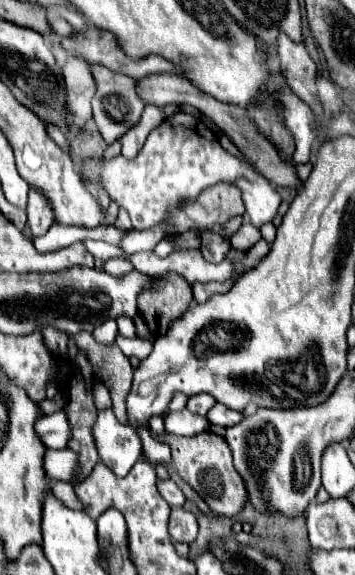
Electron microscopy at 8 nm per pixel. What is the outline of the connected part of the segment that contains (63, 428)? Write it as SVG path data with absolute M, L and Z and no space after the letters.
M63 410L53 412L49 416L43 416L35 423L35 431L47 448L67 448L71 440L71 426L67 420L67 414Z

